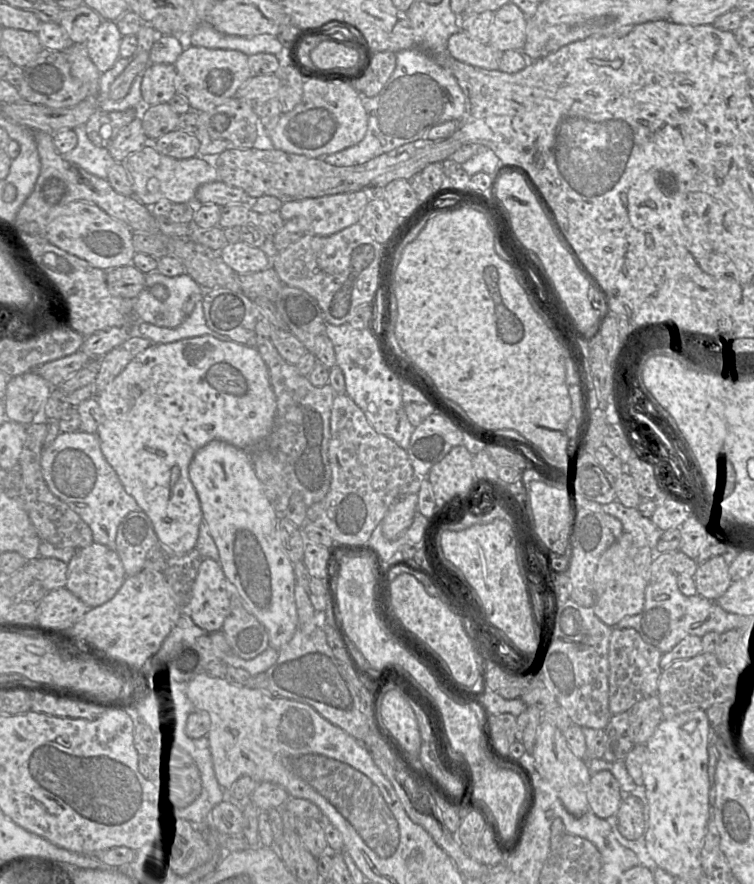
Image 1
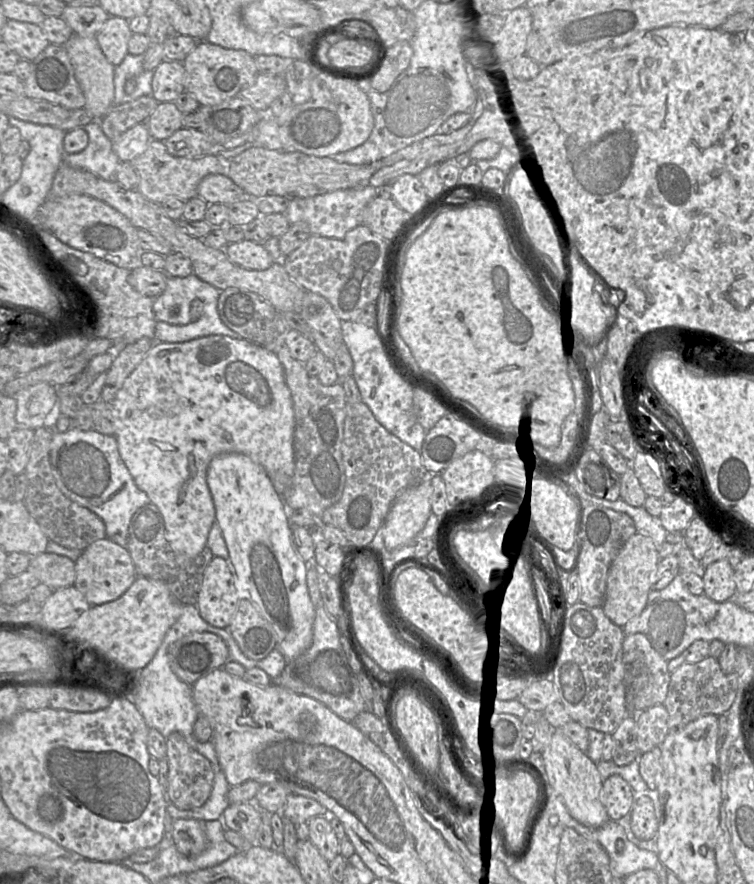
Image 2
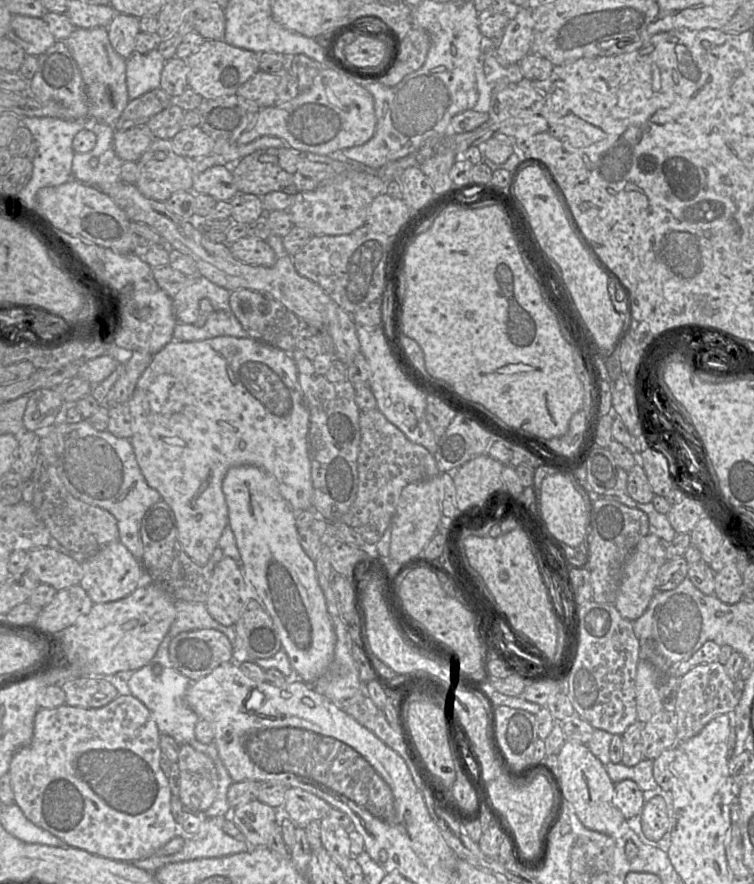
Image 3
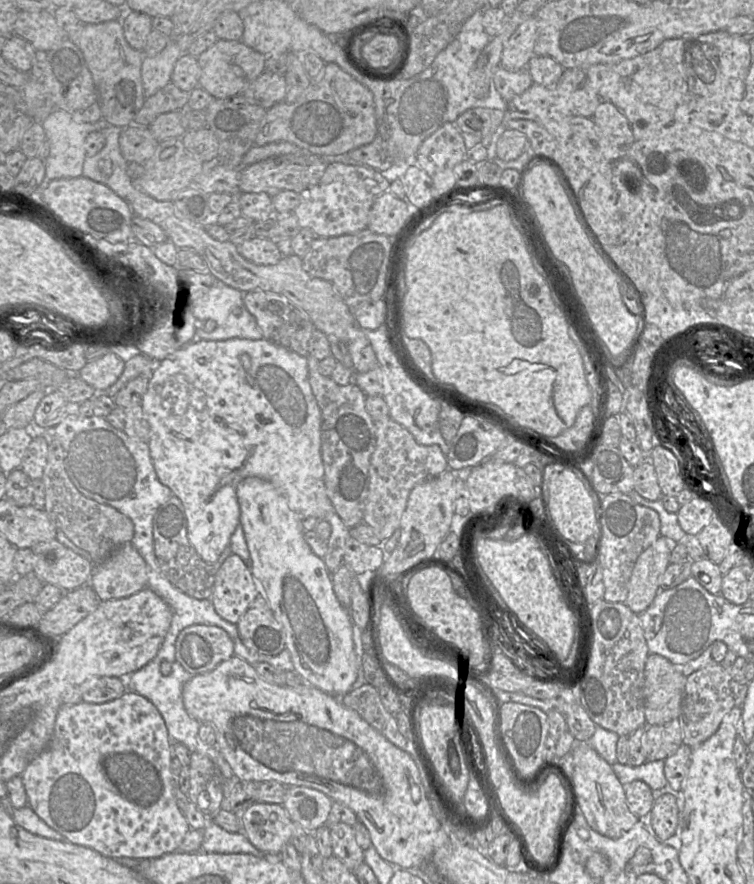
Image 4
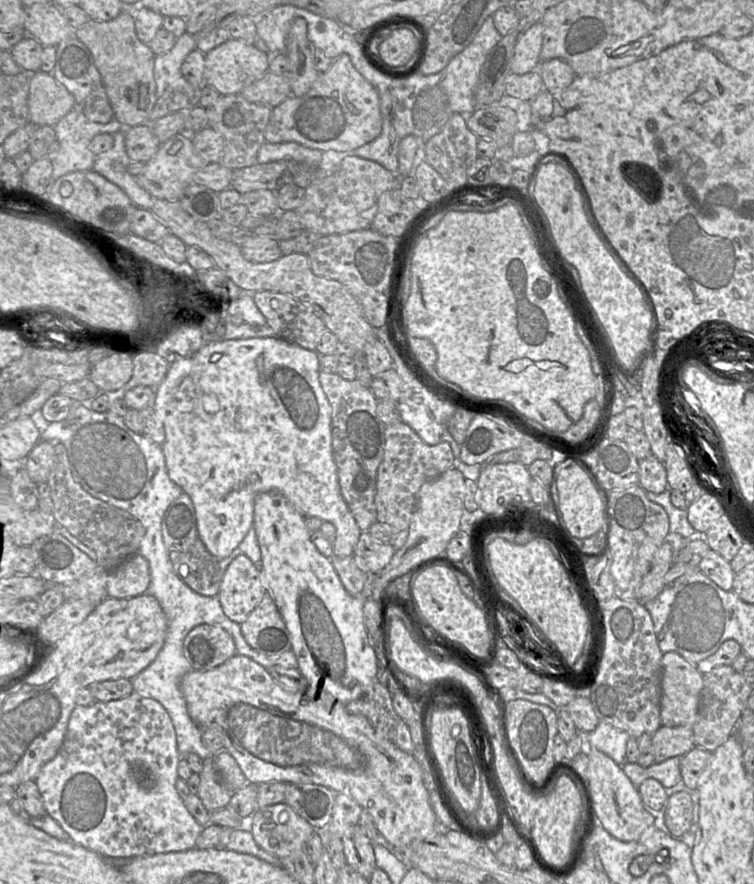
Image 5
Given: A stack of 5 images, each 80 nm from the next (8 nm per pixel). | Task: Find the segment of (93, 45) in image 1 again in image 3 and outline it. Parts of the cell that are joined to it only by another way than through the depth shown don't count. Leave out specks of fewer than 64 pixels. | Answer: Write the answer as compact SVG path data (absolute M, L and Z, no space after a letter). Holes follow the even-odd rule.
M117 13L107 26L108 38L114 50L127 59L134 53L134 44L140 32L139 19Z

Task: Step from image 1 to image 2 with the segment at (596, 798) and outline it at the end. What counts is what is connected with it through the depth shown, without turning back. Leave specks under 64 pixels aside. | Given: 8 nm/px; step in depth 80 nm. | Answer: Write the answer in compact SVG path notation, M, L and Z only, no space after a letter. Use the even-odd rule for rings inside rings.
M612 775L602 784L600 800L610 820L617 821L627 815L632 807L634 791L619 775Z

